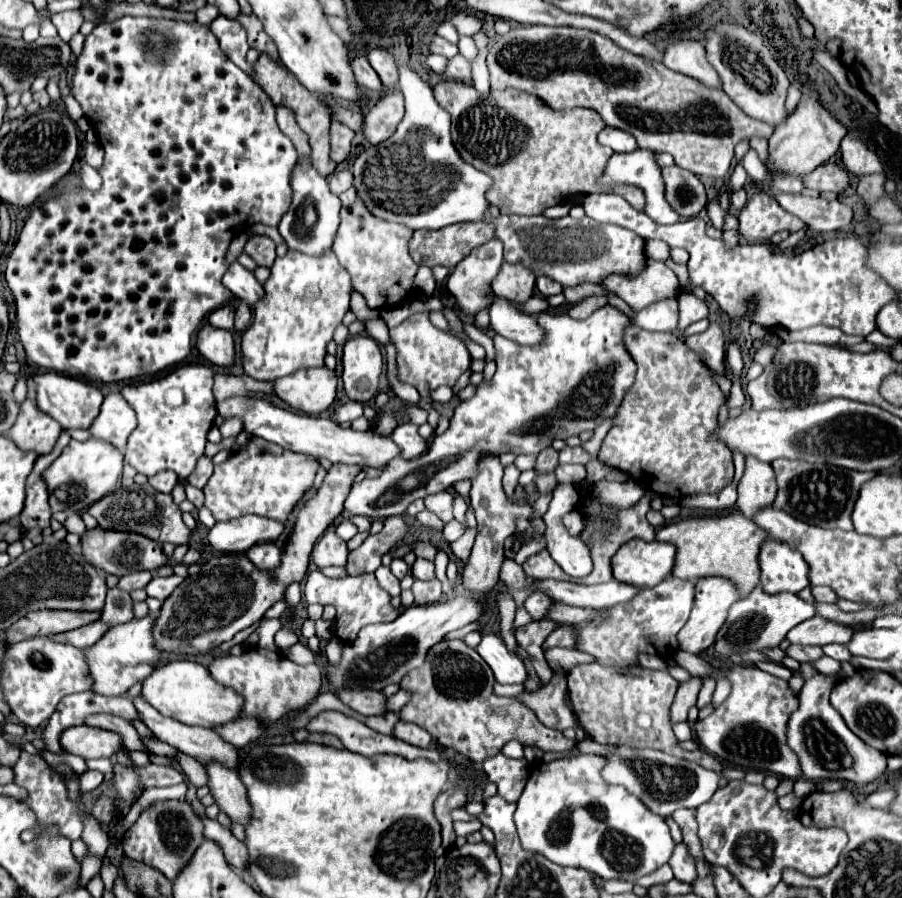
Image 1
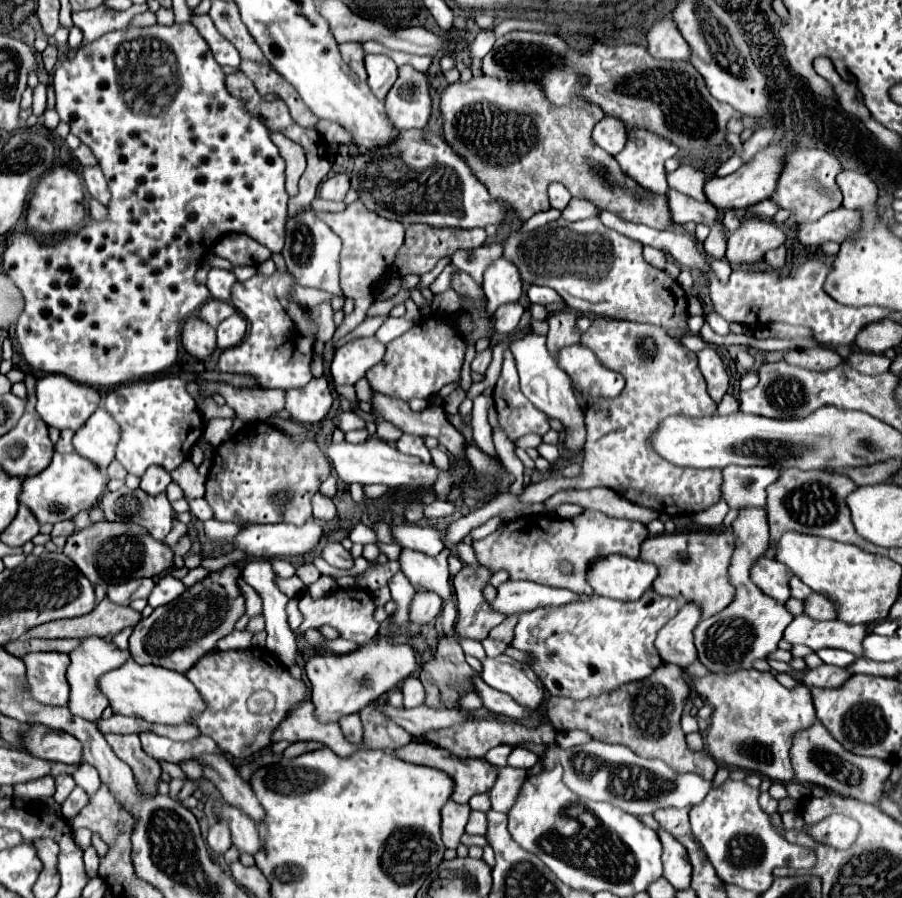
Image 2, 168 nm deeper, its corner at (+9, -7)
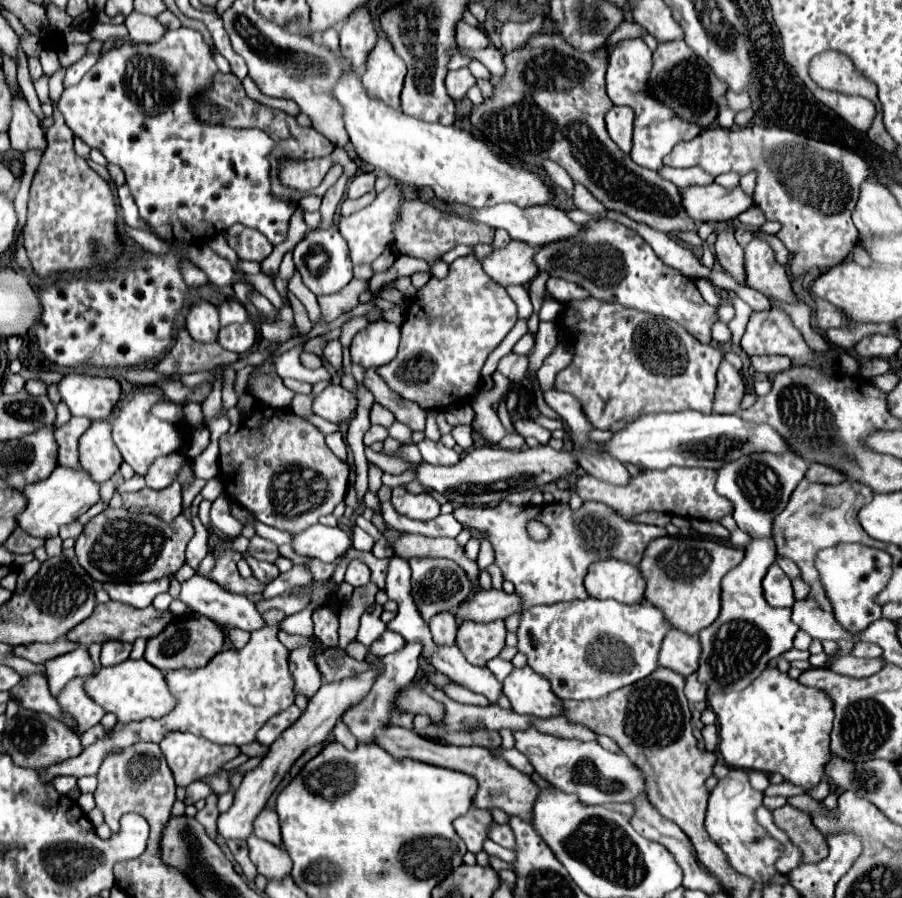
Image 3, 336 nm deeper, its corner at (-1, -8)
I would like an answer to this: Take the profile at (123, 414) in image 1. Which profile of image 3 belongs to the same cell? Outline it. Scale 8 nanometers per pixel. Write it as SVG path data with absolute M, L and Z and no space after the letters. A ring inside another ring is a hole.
M107 420L93 422L79 440L79 464L89 472L97 484L107 482L121 464L121 454L111 438L111 424Z

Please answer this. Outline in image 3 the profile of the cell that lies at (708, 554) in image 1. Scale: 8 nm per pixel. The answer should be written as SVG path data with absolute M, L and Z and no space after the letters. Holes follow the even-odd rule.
M663 536L647 544L639 562L639 572L645 578L645 600L659 608L665 620L697 636L703 628L715 622L721 610L721 578L743 560L743 550L705 540L705 538L679 538Z

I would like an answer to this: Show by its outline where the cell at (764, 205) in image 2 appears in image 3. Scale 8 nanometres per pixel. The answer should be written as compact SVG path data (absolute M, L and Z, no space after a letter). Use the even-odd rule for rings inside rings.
M753 206L753 208L749 208L747 212L743 212L737 220L739 220L741 224L749 226L749 228L759 228L759 226L765 222L765 216L763 216L763 212L761 212L757 206Z

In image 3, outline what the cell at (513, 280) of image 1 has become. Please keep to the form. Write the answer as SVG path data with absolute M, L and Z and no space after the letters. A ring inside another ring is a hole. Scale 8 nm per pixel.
M511 240L507 246L499 248L497 252L491 252L485 260L481 260L481 266L487 276L491 276L501 286L527 286L539 272L533 256L535 248L519 240Z

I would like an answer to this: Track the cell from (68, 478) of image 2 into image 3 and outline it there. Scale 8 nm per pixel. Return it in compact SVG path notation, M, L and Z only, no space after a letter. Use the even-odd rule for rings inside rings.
M55 468L51 472L49 478L45 478L43 482L35 482L29 484L23 490L25 498L27 498L27 506L23 512L19 512L17 518L17 526L37 538L53 538L59 534L59 528L77 520L81 514L85 514L97 500L99 500L99 484L95 484L87 472L83 472L81 468L71 470L71 468Z

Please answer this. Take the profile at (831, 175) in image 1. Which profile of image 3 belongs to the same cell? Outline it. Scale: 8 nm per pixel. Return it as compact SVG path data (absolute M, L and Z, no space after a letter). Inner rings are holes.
M749 124L743 128L731 128L731 130L707 128L693 140L679 142L663 158L663 164L671 168L699 166L711 176L719 176L725 172L735 172L739 176L745 176L749 172L755 172L757 174L757 186L753 194L755 206L761 208L767 220L775 220L781 224L777 238L785 244L785 248L791 254L791 260L789 260L791 276L805 276L813 268L829 270L837 266L839 262L851 256L855 242L859 240L859 232L851 220L851 214L859 200L861 184L869 178L869 164L847 148L841 148L829 142L819 142L783 128L761 128L761 126Z

